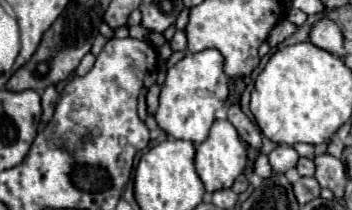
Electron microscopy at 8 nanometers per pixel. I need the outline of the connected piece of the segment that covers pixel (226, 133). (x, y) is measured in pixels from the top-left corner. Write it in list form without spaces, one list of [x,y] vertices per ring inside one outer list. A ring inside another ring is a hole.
[[[216,120],[210,128],[208,138],[196,150],[196,172],[208,194],[214,194],[224,188],[232,188],[234,180],[242,174],[246,166],[246,148],[240,142],[236,128],[228,120]]]

